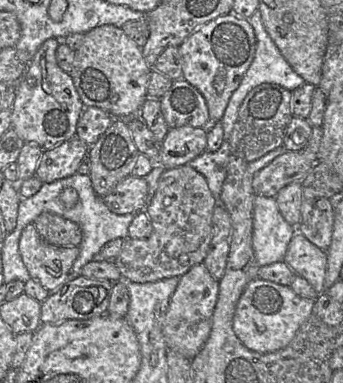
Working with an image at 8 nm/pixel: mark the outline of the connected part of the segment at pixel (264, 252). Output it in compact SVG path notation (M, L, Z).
M256 195L253 200L252 246L258 265L284 261L296 227L282 217L273 197Z

